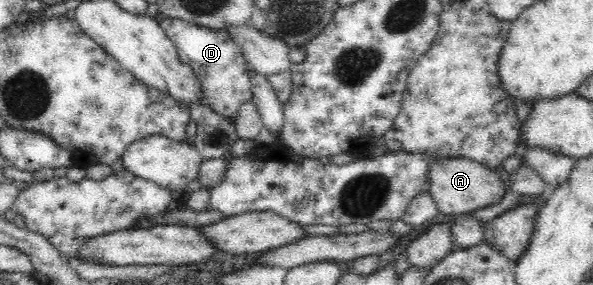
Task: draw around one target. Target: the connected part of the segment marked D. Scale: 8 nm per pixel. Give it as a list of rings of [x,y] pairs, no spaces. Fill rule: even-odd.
[[[166,17],[161,20],[160,25],[165,35],[175,43],[179,59],[195,71],[203,87],[203,95],[205,95],[205,103],[201,105],[232,120],[241,104],[252,100],[250,80],[255,71],[243,56],[238,45],[234,43],[231,35],[226,29],[211,29],[179,18]]]

